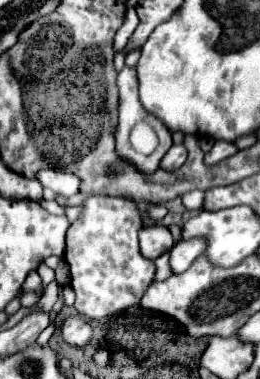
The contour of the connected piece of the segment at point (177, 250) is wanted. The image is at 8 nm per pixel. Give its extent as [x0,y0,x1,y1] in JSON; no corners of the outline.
[170,238,206,274]

